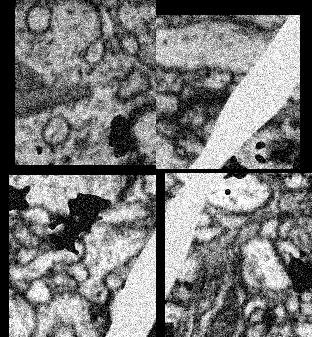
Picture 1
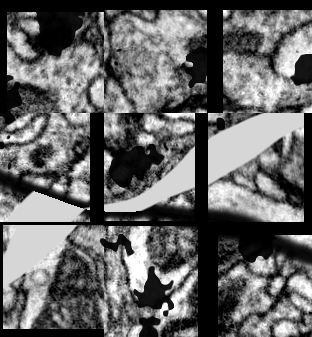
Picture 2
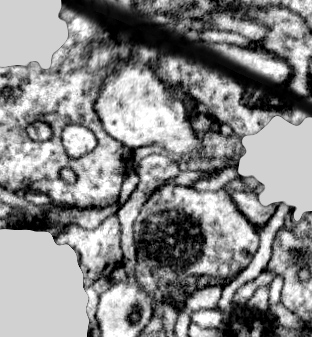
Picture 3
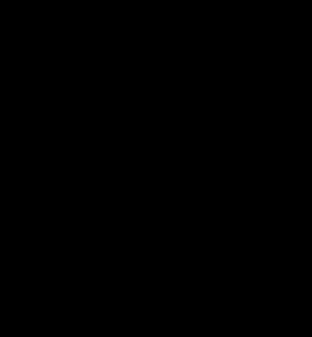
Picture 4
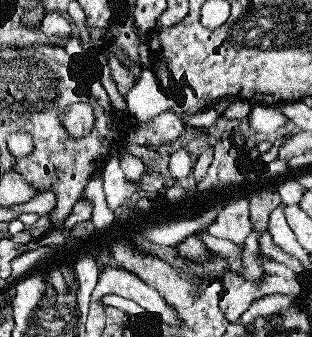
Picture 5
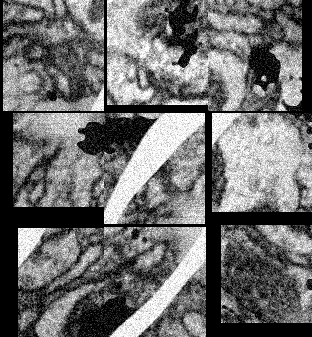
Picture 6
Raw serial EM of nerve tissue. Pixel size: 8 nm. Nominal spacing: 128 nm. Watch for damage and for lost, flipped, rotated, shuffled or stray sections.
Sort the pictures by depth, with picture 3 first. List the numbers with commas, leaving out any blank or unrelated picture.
3, 1, 2, 5, 6

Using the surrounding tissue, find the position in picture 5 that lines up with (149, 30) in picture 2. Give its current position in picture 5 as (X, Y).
(185, 29)

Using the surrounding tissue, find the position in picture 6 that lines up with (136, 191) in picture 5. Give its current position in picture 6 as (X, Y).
(35, 284)

